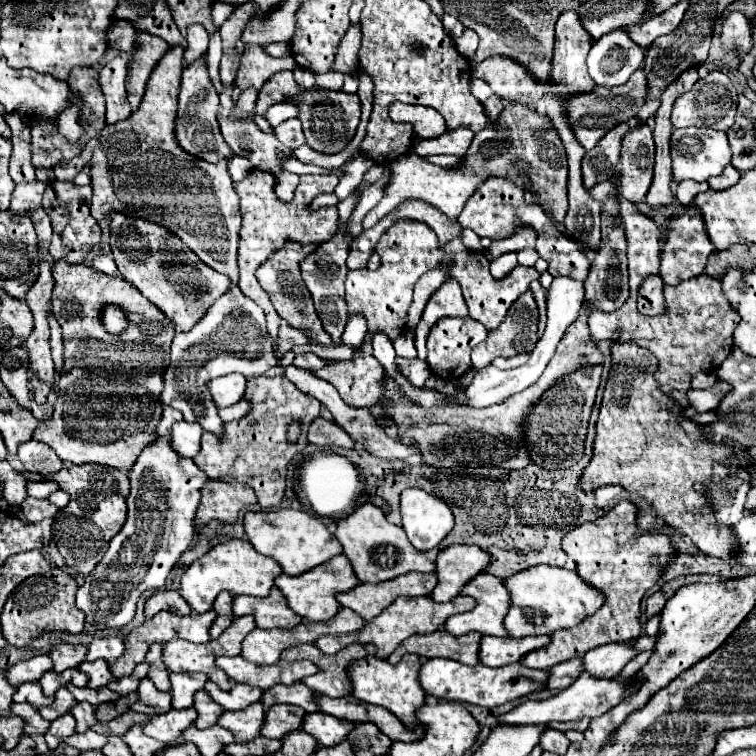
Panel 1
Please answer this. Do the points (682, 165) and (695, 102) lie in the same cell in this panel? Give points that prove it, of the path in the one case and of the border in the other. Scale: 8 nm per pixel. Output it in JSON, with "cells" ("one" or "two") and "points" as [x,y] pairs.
{"cells":"two","points":[[674,128],[685,128],[690,126],[712,127],[718,129],[719,131],[727,132]]}

